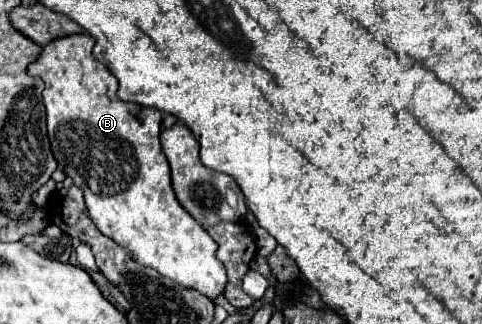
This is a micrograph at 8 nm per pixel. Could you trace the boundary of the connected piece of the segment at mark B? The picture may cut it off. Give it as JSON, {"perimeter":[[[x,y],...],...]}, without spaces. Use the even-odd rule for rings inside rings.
{"perimeter":[[[84,33],[58,37],[44,45],[38,59],[28,67],[28,75],[40,77],[46,85],[44,107],[48,115],[48,137],[58,167],[84,191],[88,215],[106,237],[126,247],[138,263],[214,301],[218,295],[224,295],[228,283],[226,269],[216,259],[216,241],[178,205],[170,189],[170,167],[160,147],[160,111],[118,99],[116,77],[92,57],[94,43],[96,39]]]}

